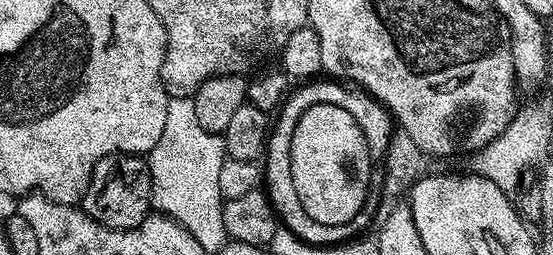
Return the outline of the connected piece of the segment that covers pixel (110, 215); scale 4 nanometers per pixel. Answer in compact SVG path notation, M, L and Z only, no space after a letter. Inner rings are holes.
M111 153L94 167L92 178L82 198L82 208L90 219L111 229L133 229L150 216L154 205L154 169L143 156L134 153Z

